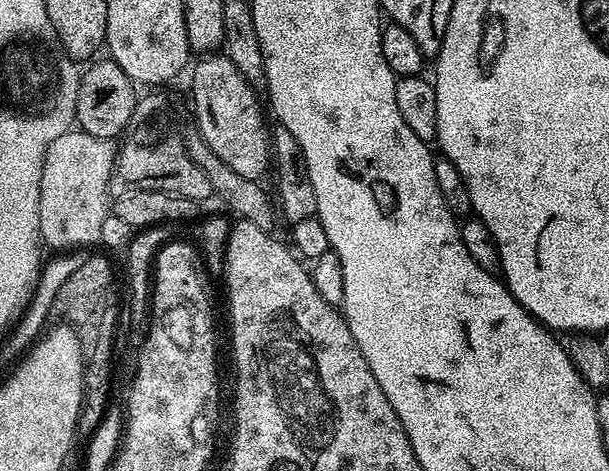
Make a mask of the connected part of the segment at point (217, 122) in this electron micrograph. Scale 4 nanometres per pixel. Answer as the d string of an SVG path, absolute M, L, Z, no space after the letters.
M210 52L196 62L192 67L196 133L227 168L239 172L239 176L247 176L247 180L264 179L271 166L271 134L267 126L265 130L265 118L257 103L258 91L223 52Z

